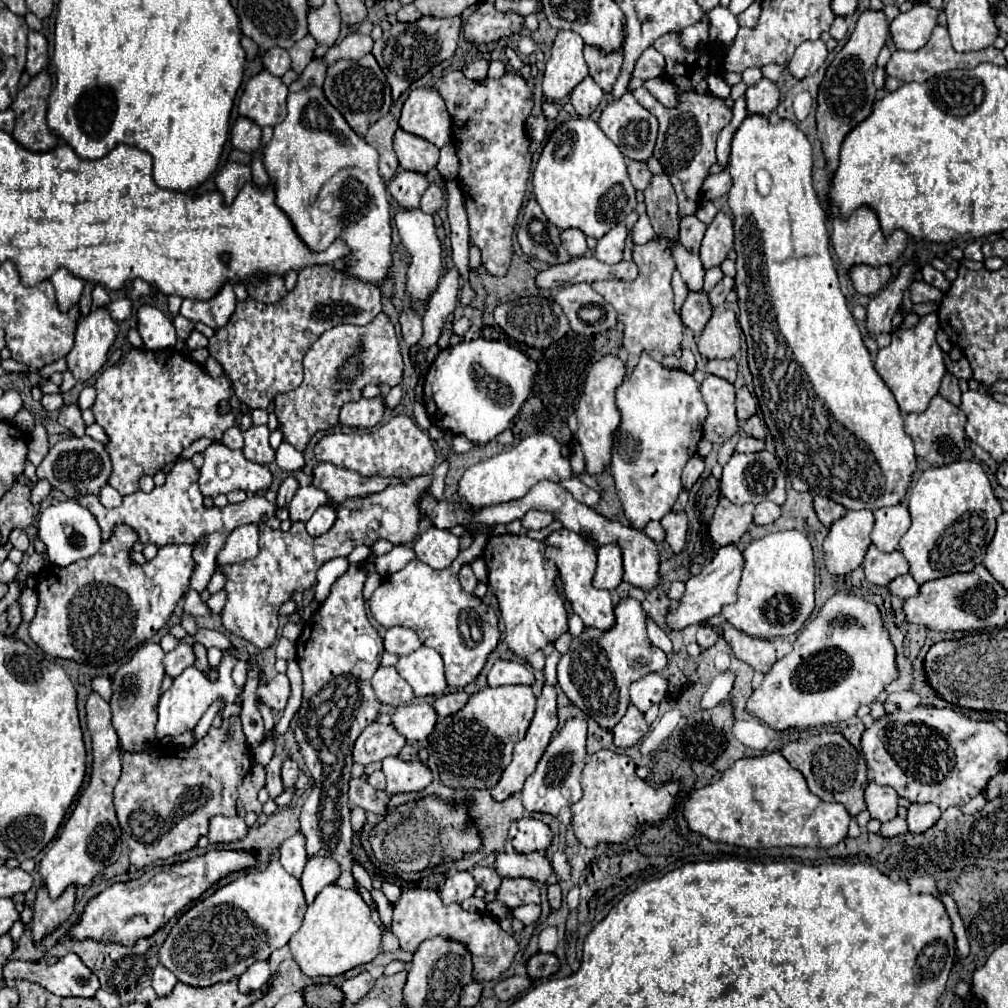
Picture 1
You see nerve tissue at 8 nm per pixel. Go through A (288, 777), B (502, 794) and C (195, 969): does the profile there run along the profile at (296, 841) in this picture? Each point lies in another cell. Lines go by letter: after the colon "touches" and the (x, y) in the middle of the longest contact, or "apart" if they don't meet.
A: apart
B: apart
C: touches (283, 865)

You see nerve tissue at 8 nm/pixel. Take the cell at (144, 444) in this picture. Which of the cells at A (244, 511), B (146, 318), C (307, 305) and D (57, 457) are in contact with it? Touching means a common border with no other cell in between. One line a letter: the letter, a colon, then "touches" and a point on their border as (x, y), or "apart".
A: touches (131, 493)
B: touches (158, 350)
C: touches (230, 381)
D: touches (109, 460)

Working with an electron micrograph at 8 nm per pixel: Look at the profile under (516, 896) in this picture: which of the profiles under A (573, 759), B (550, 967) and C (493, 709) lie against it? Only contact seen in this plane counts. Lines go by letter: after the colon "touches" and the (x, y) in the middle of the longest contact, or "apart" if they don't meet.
A: apart
B: apart
C: apart

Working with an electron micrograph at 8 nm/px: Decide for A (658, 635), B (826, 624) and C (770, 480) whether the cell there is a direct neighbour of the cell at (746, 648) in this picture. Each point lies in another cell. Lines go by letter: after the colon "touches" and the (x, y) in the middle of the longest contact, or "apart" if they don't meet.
A: apart
B: touches (770, 668)
C: apart

